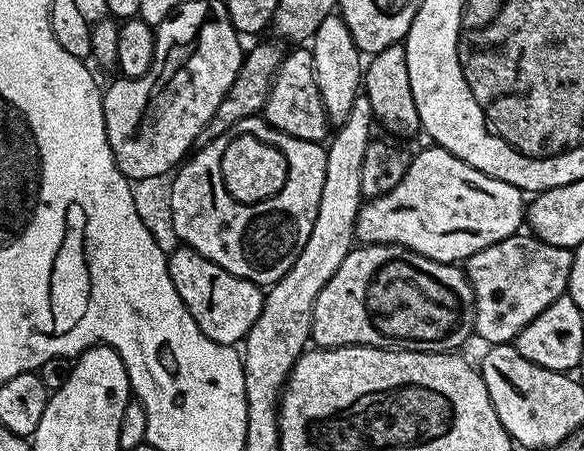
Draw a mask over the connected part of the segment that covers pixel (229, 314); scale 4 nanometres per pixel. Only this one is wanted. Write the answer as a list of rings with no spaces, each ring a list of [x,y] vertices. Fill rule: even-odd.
[[[184,245],[176,247],[168,257],[169,276],[176,292],[204,335],[217,344],[234,346],[242,342],[262,312],[265,297],[260,284],[235,277],[235,273],[227,273],[227,269],[215,265],[215,261],[207,261],[207,257]]]

